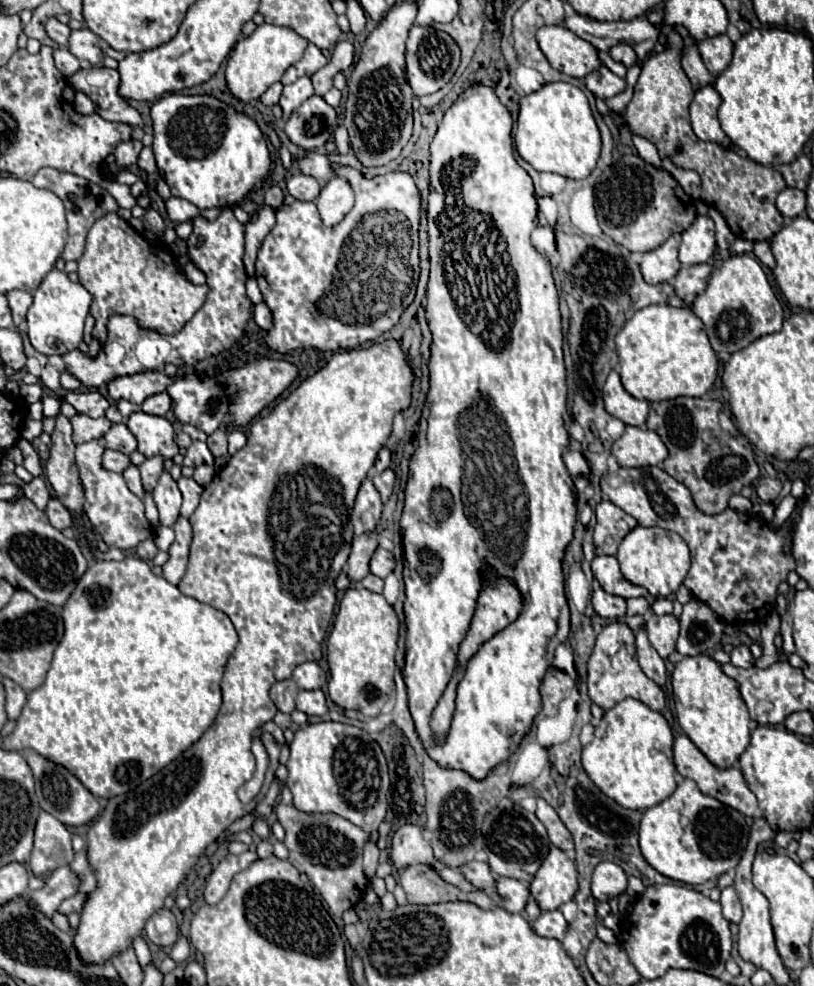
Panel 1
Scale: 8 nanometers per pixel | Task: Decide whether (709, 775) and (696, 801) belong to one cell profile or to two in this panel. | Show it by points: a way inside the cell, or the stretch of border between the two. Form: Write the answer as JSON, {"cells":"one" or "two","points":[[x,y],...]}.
{"cells":"two","points":[[679,779],[692,779],[703,795],[709,795],[709,797],[718,799],[721,803],[738,811],[740,815],[744,815],[749,820]]}

